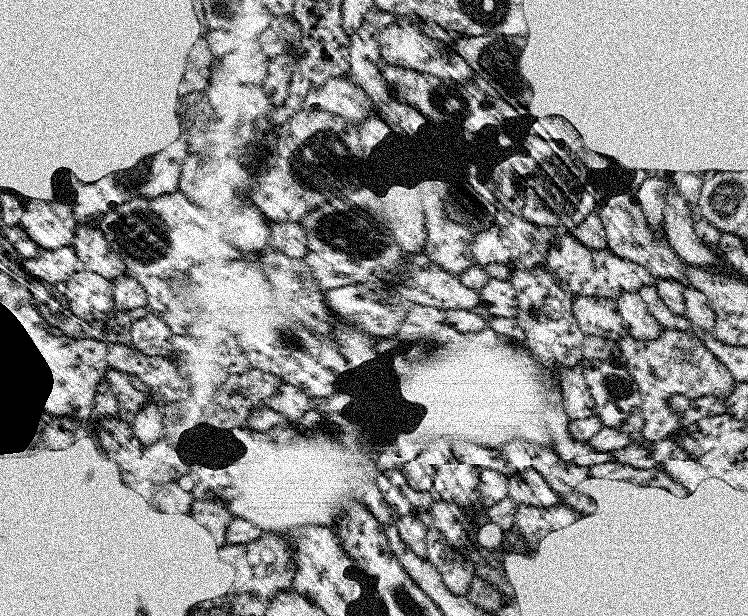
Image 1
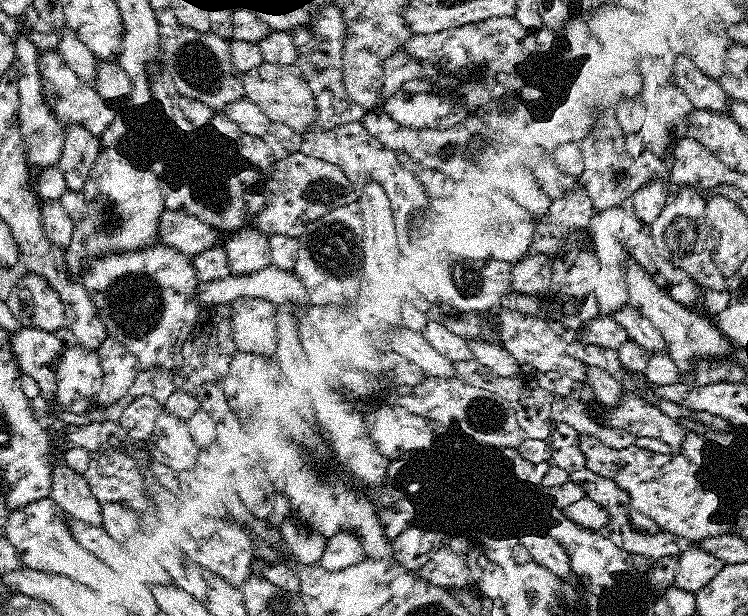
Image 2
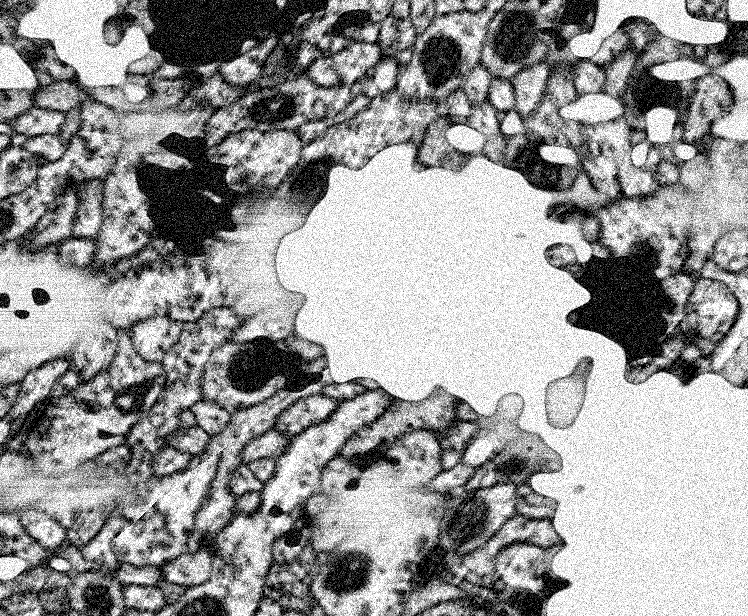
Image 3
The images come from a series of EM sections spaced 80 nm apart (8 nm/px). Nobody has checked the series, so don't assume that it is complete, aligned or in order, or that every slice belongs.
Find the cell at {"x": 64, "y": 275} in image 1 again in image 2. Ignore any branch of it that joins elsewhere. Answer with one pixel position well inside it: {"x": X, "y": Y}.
{"x": 36, "y": 353}

